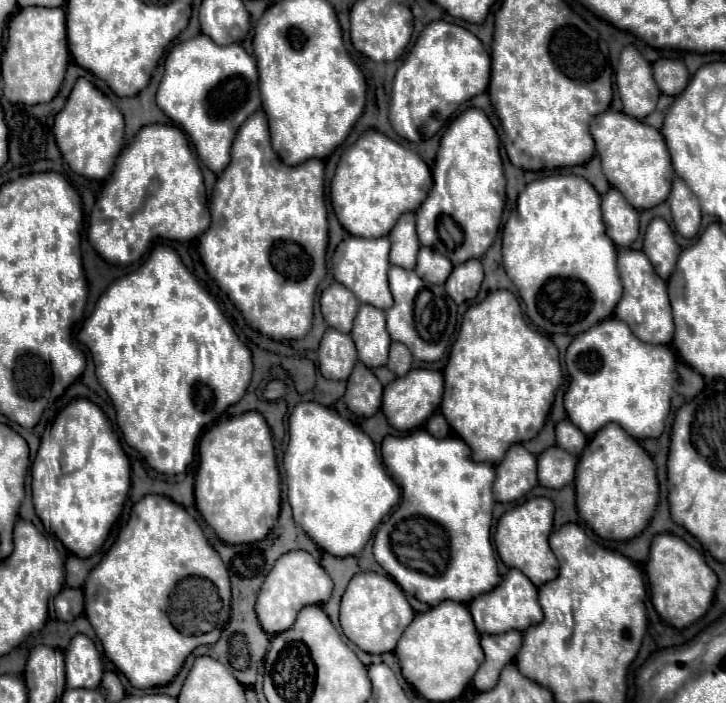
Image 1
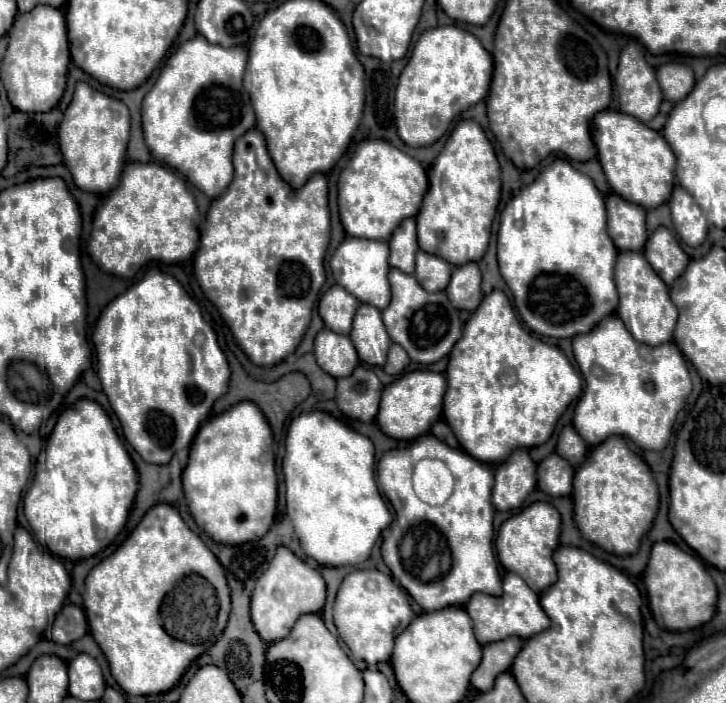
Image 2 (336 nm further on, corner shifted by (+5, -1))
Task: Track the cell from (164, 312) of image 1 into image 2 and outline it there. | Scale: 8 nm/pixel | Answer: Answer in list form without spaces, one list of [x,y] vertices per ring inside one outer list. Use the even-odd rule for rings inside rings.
[[[148,271],[126,293],[110,301],[96,321],[92,343],[98,359],[98,377],[102,389],[120,419],[126,441],[146,463],[166,465],[180,449],[190,447],[200,423],[208,419],[214,401],[228,391],[230,367],[218,347],[216,331],[207,322],[195,299],[168,273]]]

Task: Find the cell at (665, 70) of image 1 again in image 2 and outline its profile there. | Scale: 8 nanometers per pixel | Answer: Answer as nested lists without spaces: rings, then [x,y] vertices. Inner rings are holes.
[[[664,63],[656,69],[656,77],[664,97],[672,103],[684,99],[694,87],[694,73],[684,63]]]

